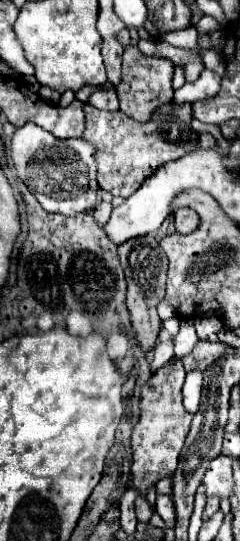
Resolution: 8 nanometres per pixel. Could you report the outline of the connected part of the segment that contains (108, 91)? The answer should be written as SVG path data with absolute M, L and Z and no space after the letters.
M98 88L90 94L88 104L102 110L118 110L118 96L114 88Z

